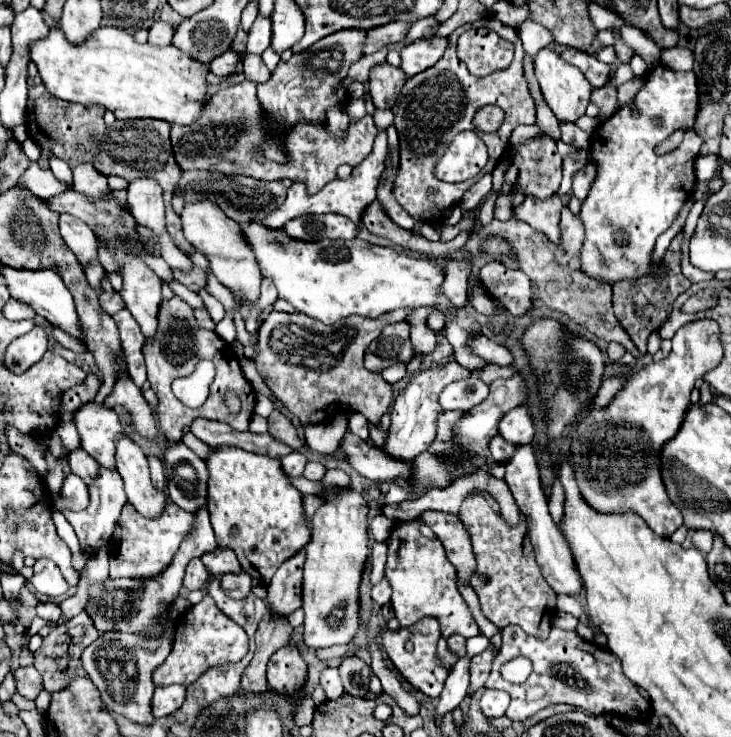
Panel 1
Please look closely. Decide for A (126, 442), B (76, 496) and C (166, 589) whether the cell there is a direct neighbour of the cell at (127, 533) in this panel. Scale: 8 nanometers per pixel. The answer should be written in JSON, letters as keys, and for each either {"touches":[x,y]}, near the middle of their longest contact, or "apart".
{"A":{"touches":[146,515]},"B":"apart","C":{"touches":[166,567]}}

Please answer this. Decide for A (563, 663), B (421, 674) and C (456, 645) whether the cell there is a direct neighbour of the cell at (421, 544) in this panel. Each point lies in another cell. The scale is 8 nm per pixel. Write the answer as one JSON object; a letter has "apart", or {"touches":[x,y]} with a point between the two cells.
{"A":"apart","B":{"touches":[423,617]},"C":{"touches":[457,634]}}

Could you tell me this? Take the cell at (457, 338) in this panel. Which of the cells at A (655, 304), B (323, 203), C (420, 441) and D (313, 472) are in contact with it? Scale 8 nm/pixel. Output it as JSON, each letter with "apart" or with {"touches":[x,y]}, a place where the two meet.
{"A":"apart","B":{"touches":[269,227]},"C":{"touches":[461,365]},"D":"apart"}

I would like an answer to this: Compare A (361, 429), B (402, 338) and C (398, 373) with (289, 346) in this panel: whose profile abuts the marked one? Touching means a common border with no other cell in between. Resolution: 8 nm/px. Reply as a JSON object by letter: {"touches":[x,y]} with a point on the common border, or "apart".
{"A":{"touches":[360,413]},"B":{"touches":[371,342]},"C":{"touches":[385,380]}}

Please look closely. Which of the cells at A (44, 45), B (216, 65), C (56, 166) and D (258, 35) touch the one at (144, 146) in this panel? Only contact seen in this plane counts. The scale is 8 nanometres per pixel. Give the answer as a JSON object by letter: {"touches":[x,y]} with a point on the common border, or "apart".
{"A":{"touches":[145,118]},"B":"apart","C":{"touches":[58,158]},"D":"apart"}

